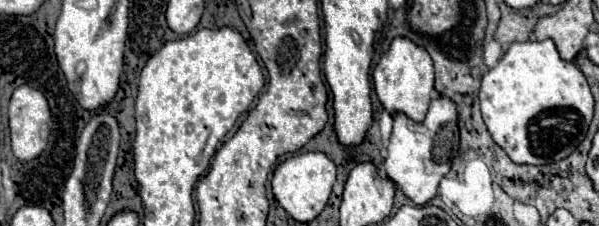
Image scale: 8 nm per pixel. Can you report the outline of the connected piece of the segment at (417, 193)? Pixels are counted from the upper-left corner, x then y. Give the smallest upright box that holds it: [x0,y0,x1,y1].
[385,96,459,206]

